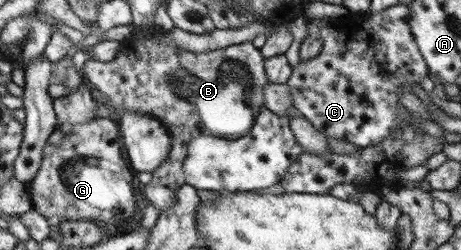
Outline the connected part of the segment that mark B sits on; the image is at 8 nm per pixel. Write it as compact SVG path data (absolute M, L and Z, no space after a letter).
M152 26L146 29L147 36L134 41L123 41L119 51L110 62L88 59L81 67L81 77L90 87L101 92L114 106L131 110L134 114L154 117L160 121L171 138L169 153L164 162L151 172L151 180L144 185L144 198L155 206L159 214L175 201L175 188L185 183L181 169L187 144L192 138L202 135L216 138L237 139L249 132L259 110L265 108L263 86L269 83L263 69L264 57L251 41L232 44L202 53L192 53L158 41L161 30Z

